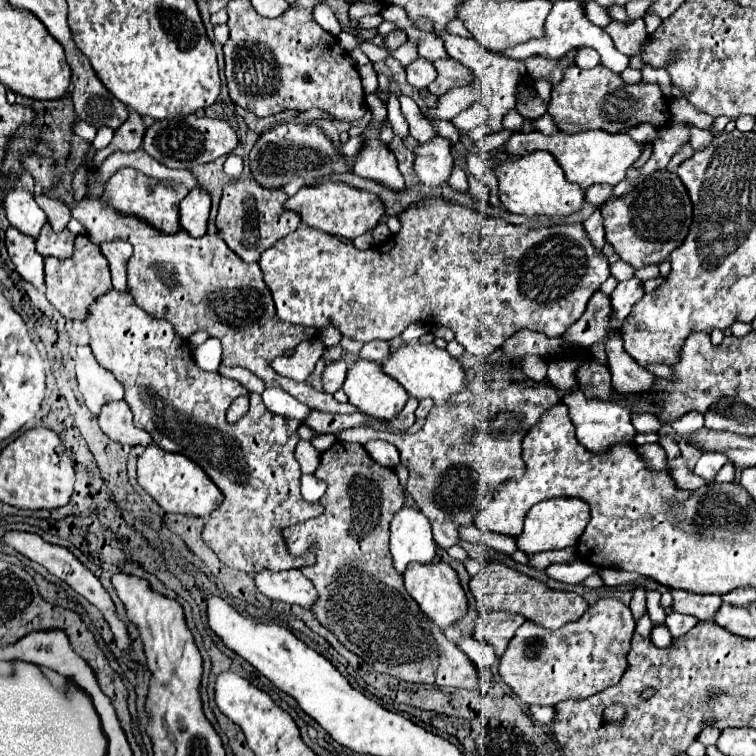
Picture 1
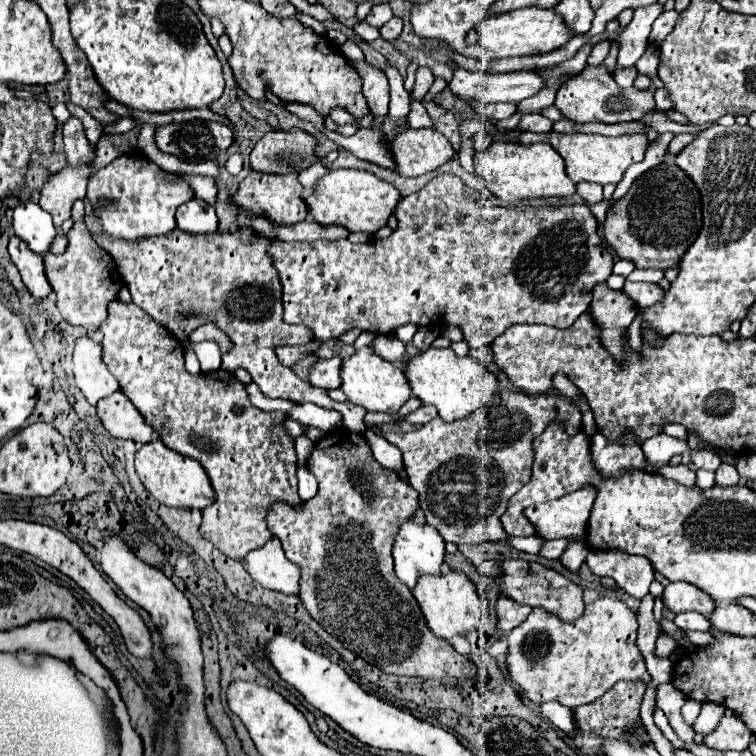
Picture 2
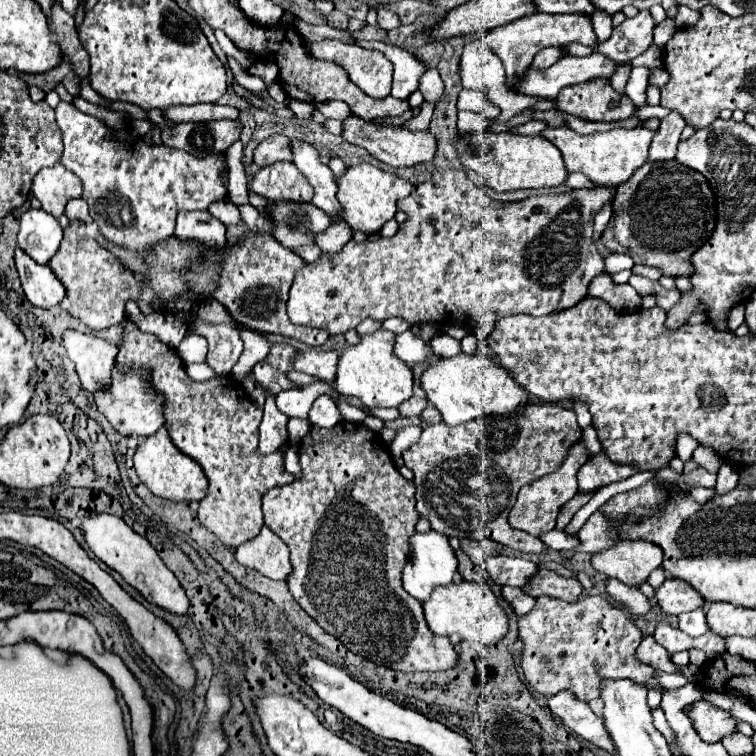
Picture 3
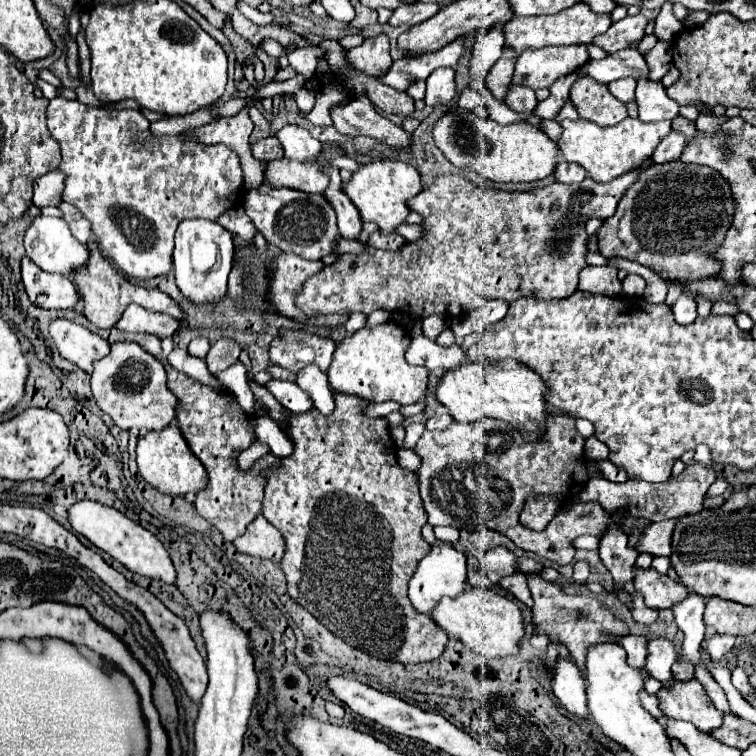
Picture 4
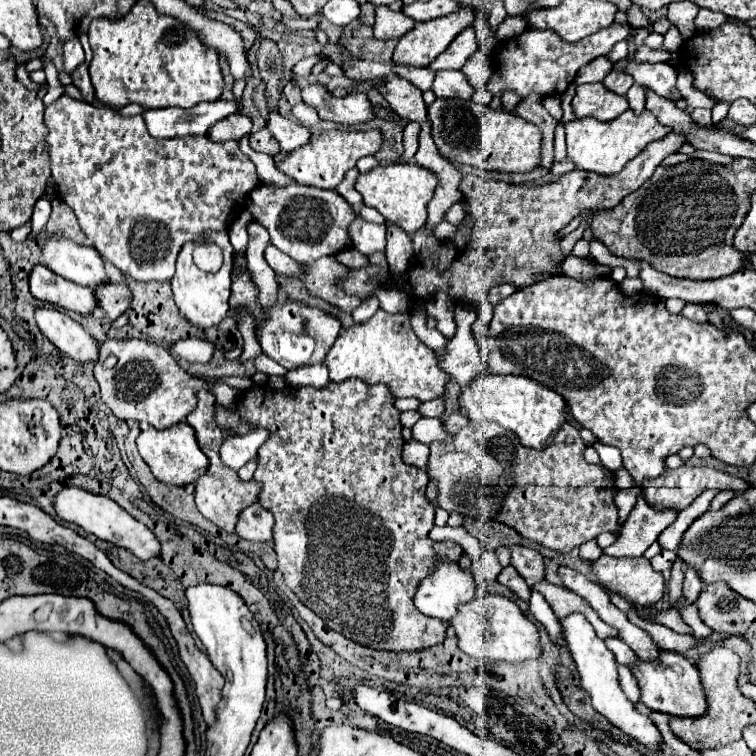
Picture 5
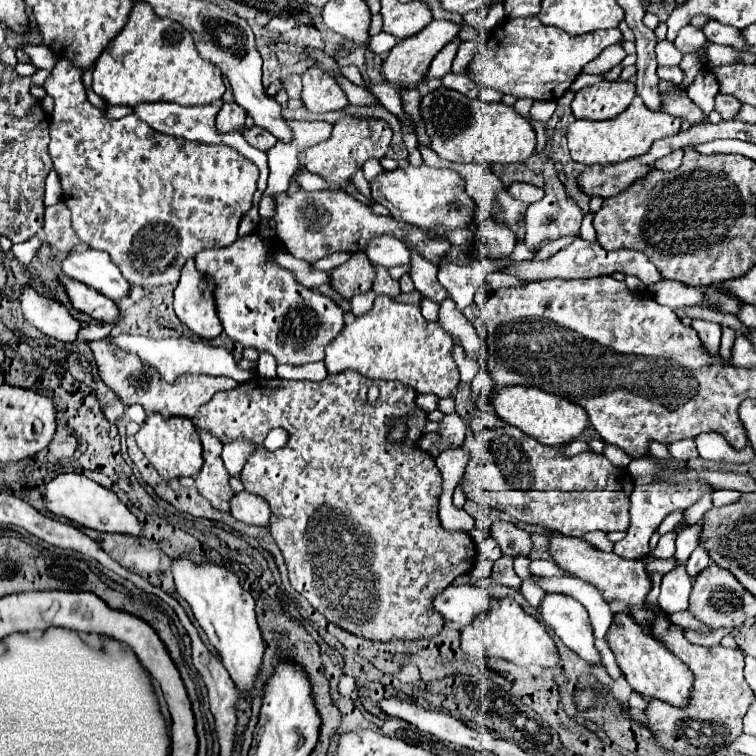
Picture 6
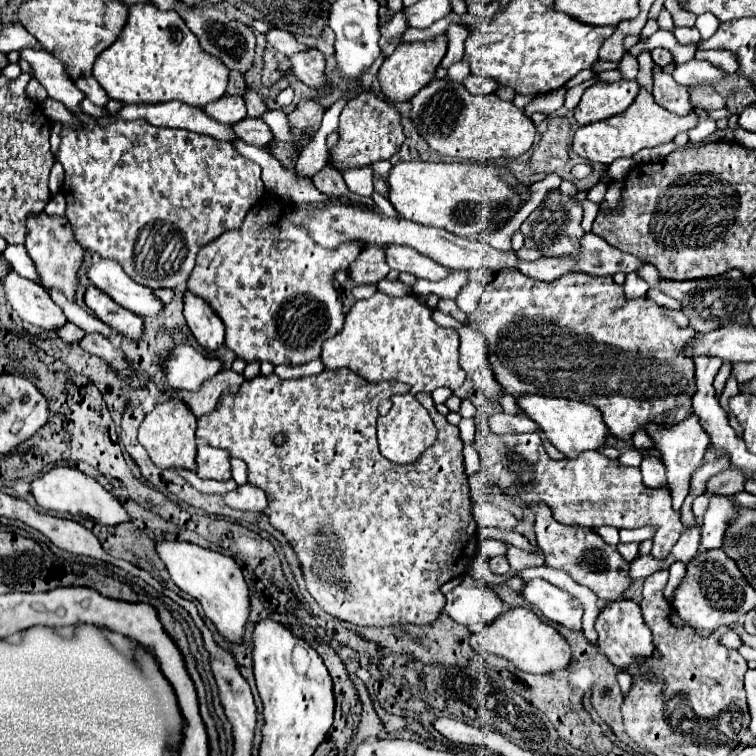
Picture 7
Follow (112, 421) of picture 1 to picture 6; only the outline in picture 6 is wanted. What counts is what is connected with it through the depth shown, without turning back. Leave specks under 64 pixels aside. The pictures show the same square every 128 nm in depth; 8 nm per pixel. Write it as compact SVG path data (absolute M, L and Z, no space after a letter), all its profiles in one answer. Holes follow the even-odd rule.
M108 340L90 342L90 348L92 348L96 364L98 364L100 380L120 398L122 404L126 404L126 406L140 404L146 414L158 412L164 418L184 416L184 418L192 420L196 416L198 408L204 406L216 392L232 390L232 388L238 386L236 380L226 378L226 376L194 376L194 374L178 376L176 382L170 384L152 366L142 362L140 356L136 356L128 350L122 350L116 344L110 344Z

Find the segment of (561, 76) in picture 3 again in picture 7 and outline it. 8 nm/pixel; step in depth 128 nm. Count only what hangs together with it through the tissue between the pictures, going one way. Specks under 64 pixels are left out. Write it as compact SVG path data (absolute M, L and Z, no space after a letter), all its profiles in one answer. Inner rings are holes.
M694 58L686 64L678 64L672 72L672 78L678 84L684 84L684 86L694 86L694 84L716 86L724 78L724 72L718 70L716 66L708 64L706 60L696 60Z

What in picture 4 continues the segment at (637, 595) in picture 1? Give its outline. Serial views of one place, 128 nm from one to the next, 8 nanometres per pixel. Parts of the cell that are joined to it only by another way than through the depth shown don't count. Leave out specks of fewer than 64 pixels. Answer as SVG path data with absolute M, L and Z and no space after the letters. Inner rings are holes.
M676 520L648 524L640 534L642 542L636 544L636 550L650 556L670 556L670 538L674 532L674 524Z

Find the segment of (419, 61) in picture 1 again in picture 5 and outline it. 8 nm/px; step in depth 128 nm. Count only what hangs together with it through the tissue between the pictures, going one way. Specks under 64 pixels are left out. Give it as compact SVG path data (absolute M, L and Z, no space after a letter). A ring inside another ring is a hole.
M440 70L440 72L436 72L432 92L436 94L436 98L470 100L474 94L474 88L460 70Z

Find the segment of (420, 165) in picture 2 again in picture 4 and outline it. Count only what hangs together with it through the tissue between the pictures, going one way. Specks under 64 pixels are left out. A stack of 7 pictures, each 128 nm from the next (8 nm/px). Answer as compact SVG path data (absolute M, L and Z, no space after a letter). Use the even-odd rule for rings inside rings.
M350 100L346 106L332 110L334 128L350 138L368 136L388 148L410 148L412 134L404 132L402 126L392 124L386 116L378 114L368 100Z

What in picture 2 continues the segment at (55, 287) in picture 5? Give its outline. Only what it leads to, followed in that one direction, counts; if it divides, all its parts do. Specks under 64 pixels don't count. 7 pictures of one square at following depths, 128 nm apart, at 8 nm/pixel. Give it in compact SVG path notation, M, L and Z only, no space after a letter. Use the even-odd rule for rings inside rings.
M18 236L10 238L8 252L10 252L10 258L16 264L20 276L22 276L22 282L30 290L30 294L34 298L46 298L52 292L52 288L50 288L46 274L44 274L42 256L36 256L36 252L32 252L28 248L28 244Z

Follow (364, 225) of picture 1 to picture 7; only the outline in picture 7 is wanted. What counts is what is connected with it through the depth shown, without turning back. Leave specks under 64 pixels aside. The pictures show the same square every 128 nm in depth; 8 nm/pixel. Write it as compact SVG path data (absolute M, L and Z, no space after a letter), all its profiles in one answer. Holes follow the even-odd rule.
M400 162L390 170L386 184L388 200L402 218L436 226L464 238L476 238L480 232L488 230L490 224L502 226L520 204L520 196L512 190L518 180L504 166L494 164Z

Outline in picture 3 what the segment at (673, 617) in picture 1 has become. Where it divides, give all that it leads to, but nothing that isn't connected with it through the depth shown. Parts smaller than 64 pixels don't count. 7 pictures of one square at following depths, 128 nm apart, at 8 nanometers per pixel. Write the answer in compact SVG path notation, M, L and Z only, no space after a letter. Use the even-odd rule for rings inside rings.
M702 608L698 610L692 610L688 614L680 614L680 630L686 632L688 636L700 636L700 634L706 634L710 628L706 624L706 612Z

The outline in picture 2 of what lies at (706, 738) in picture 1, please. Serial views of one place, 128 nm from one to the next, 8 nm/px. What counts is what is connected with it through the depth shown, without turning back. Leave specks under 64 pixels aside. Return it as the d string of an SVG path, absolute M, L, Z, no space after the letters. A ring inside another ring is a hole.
M706 702L706 704L702 704L702 710L700 710L698 718L696 718L694 724L692 724L694 732L700 734L700 736L706 736L706 734L714 732L716 726L718 726L718 722L722 720L720 716L724 716L724 710L726 710L724 706L714 704L714 702Z

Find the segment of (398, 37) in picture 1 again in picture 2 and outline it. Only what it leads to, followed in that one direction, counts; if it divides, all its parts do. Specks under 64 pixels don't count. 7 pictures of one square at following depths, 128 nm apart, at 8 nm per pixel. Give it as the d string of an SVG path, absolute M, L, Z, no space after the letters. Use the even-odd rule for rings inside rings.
M394 16L388 24L384 24L384 28L380 28L382 38L388 42L396 40L400 36L400 32L402 32L402 18L398 18L398 16Z

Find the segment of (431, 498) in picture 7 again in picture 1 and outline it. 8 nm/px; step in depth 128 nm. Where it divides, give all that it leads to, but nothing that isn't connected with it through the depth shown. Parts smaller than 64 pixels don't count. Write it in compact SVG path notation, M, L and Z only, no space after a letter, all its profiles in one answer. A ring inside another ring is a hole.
M336 442L322 454L316 476L328 484L326 494L320 498L324 516L306 520L292 528L284 528L284 540L288 540L288 550L294 556L298 552L308 552L308 548L316 552L316 564L312 568L300 570L320 594L316 608L312 608L312 614L340 640L342 646L360 656L378 672L406 682L474 690L478 686L476 664L454 642L450 642L444 632L420 610L420 606L406 592L402 574L394 568L388 548L388 524L392 516L406 504L404 488L400 486L396 472L374 462L364 446Z

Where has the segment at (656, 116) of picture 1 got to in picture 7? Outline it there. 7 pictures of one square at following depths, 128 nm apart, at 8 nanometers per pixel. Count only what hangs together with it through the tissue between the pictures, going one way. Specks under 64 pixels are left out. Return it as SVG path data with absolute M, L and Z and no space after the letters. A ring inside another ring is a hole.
M598 80L594 86L590 86L590 88L582 94L582 100L580 100L580 104L576 106L576 110L574 110L574 118L576 118L576 122L578 122L580 126L584 126L584 124L592 124L592 122L600 122L600 120L606 120L606 118L610 118L610 116L616 116L616 114L624 112L624 110L634 102L638 90L640 90L640 86L636 84L636 80L618 80L618 82L614 82L614 84L610 84L610 82L600 82L600 80Z

